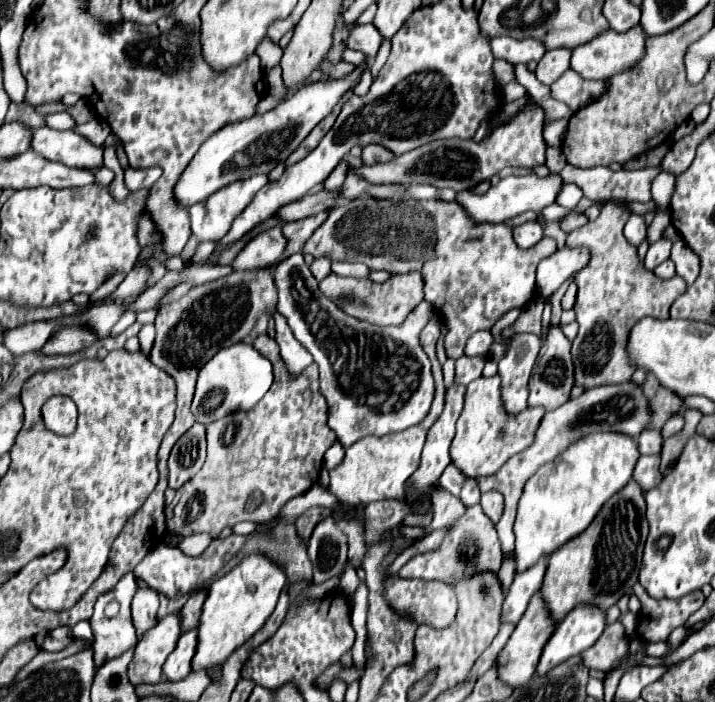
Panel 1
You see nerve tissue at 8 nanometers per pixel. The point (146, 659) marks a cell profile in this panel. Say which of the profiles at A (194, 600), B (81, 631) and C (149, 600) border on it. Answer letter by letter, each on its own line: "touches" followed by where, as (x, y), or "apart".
A: touches (179, 622)
B: apart
C: touches (149, 629)

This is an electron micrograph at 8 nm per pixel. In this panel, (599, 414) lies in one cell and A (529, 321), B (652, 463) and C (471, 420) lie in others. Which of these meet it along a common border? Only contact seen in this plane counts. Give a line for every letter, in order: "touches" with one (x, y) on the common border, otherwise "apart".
A: apart
B: apart
C: touches (514, 454)

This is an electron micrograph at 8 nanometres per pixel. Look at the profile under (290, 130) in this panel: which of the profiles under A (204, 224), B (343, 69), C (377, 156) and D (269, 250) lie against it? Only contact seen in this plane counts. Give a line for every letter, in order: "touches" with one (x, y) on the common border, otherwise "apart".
A: touches (227, 184)
B: touches (345, 76)
C: apart
D: apart

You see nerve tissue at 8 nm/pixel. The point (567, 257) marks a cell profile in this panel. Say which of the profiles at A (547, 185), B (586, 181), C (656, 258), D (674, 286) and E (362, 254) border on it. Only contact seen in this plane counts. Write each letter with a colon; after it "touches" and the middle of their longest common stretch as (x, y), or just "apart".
A: apart
B: apart
C: apart
D: touches (589, 256)
E: touches (536, 268)

